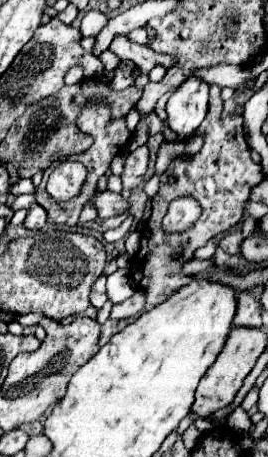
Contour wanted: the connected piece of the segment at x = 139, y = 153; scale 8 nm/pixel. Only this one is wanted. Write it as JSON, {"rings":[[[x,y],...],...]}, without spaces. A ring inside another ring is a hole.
{"rings":[[[141,146],[127,154],[123,174],[121,174],[121,182],[125,190],[133,190],[143,182],[143,176],[147,172],[147,160],[149,160],[147,146]]]}

